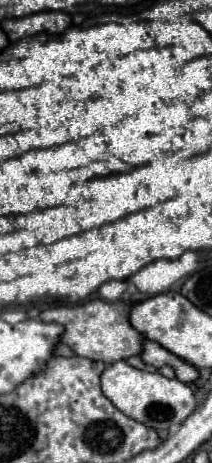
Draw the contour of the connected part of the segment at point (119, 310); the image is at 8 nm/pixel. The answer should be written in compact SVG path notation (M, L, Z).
M90 299L78 305L62 305L62 307L44 309L40 313L40 319L48 323L64 325L64 333L60 341L66 343L78 357L104 361L106 365L110 365L114 361L140 355L144 337L128 323L128 307L124 303L108 303L102 299Z

